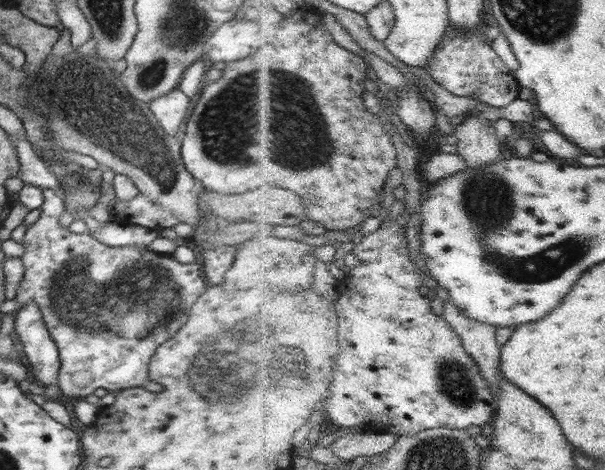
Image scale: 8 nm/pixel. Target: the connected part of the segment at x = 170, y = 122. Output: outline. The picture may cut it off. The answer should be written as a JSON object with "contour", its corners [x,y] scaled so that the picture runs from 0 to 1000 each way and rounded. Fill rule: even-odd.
{"contour":[[[288,189],[251,215],[246,228],[261,262],[279,287],[289,289],[304,262],[314,226],[314,206],[298,189]]]}

